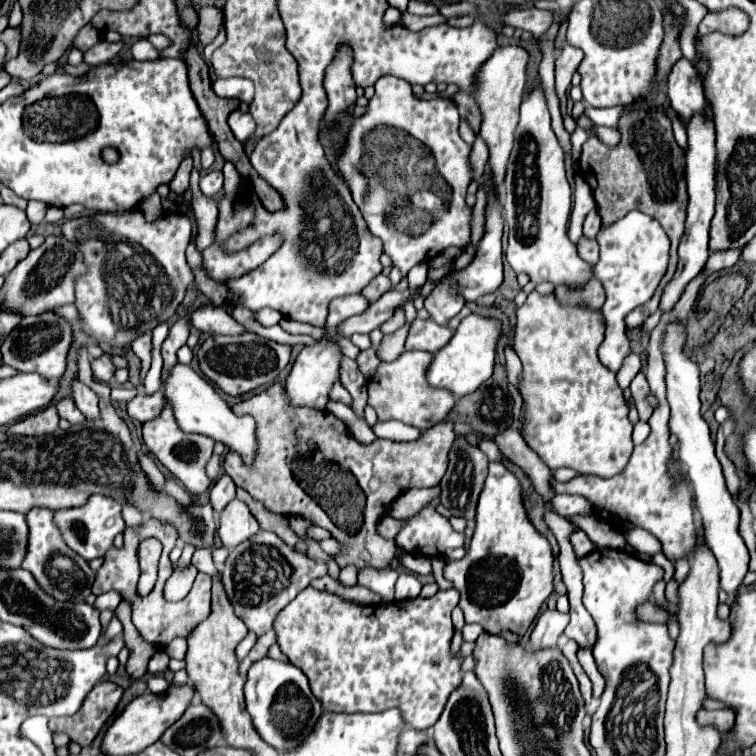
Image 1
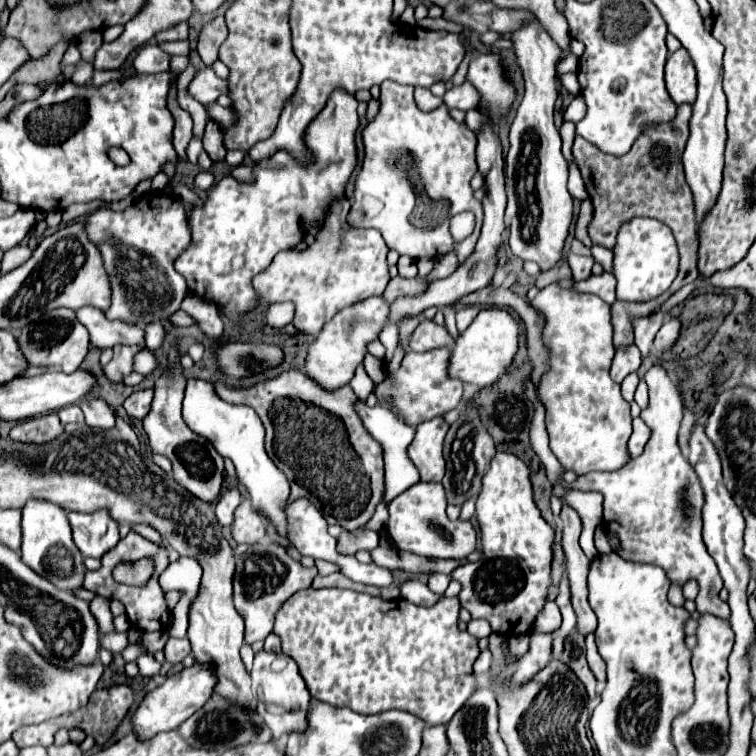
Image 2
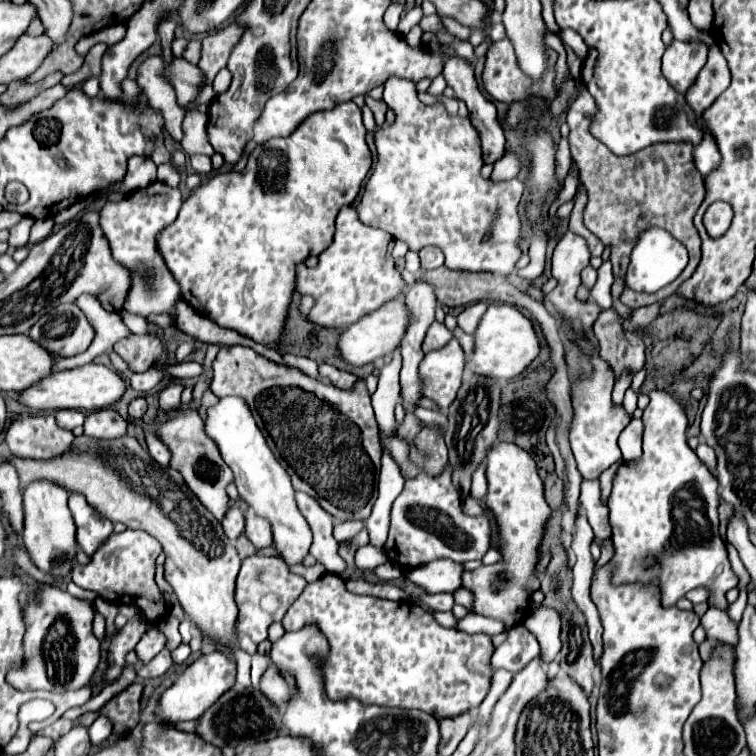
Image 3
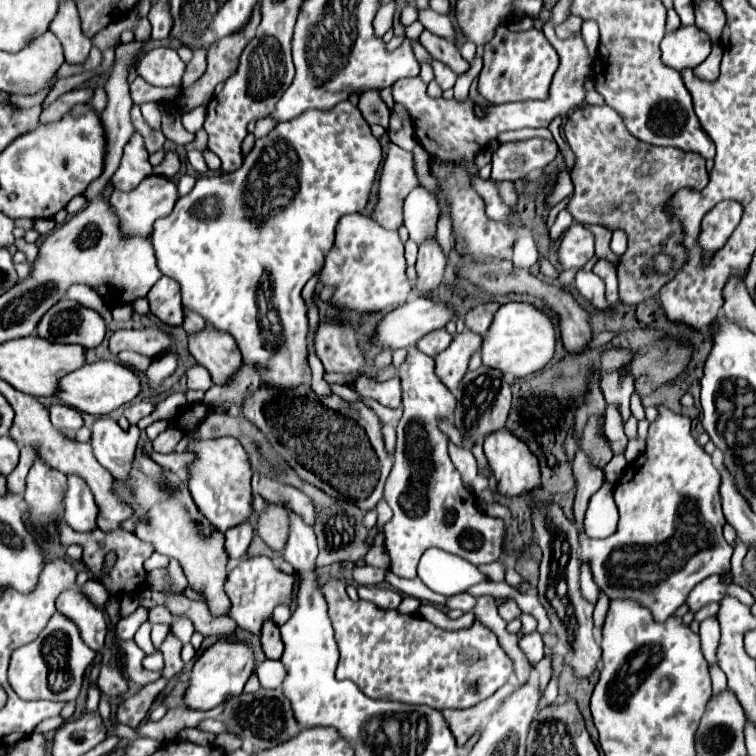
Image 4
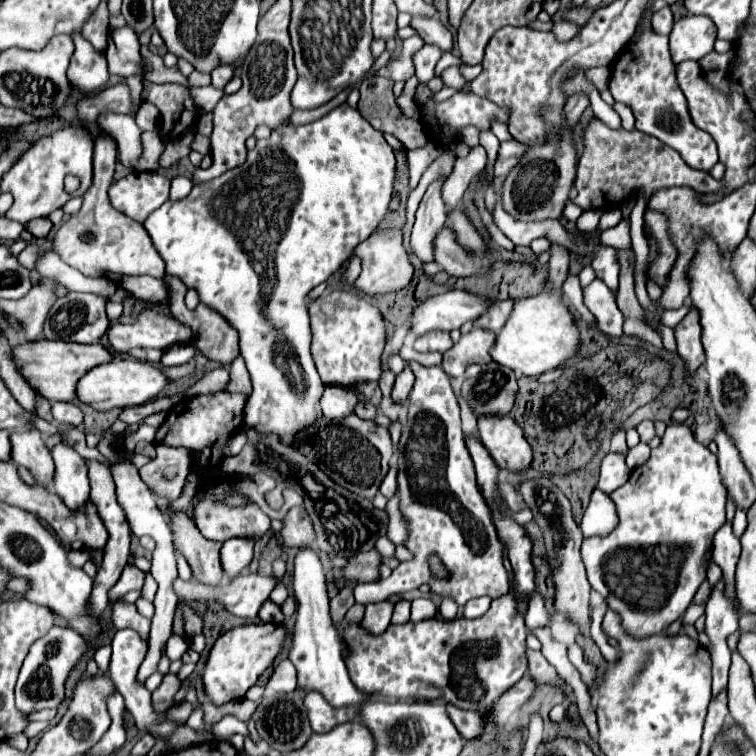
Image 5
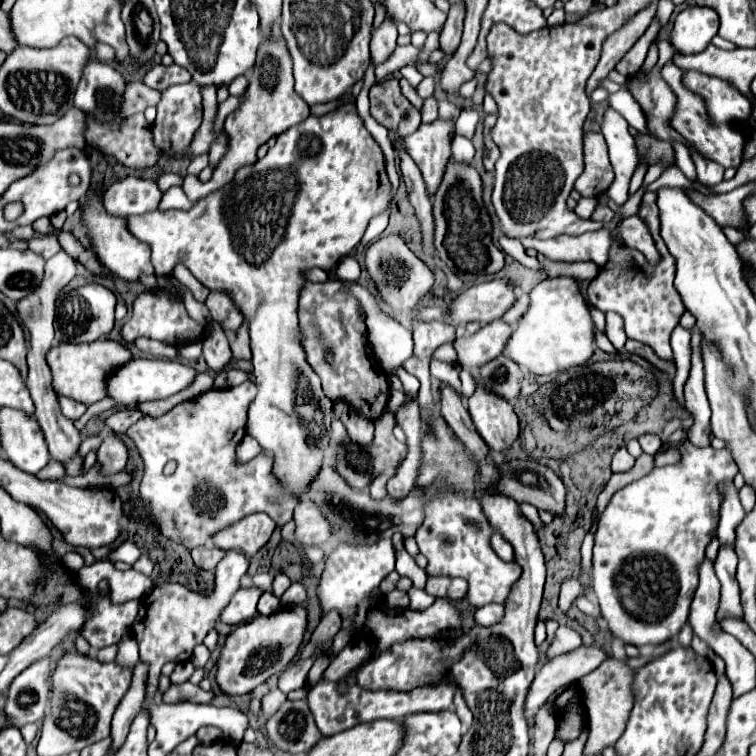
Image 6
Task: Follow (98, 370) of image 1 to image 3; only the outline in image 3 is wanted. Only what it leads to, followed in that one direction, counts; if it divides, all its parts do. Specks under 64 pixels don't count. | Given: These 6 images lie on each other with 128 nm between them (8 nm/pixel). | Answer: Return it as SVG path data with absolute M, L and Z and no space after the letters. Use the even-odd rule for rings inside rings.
M130 334L114 344L114 352L118 352L134 372L144 372L160 360L164 344L156 334Z

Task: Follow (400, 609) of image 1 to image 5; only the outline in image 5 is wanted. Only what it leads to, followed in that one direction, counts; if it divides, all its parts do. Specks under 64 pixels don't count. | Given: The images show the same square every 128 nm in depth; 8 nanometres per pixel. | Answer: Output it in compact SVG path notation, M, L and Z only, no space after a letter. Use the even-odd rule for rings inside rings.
M476 434L466 436L466 446L474 460L480 494L492 512L498 538L504 544L506 554L510 558L514 584L508 594L492 600L490 610L476 620L432 618L422 622L390 624L382 636L370 636L362 630L362 626L356 624L348 626L346 646L352 654L346 660L346 668L354 686L364 694L388 700L444 698L462 710L486 712L488 706L492 706L504 692L518 684L520 678L528 672L528 626L526 614L520 612L518 606L520 602L528 604L530 596L536 592L532 540L524 526L520 526L514 520L512 512L502 510L506 508L506 500L498 488L498 466L486 450L486 446L480 442Z

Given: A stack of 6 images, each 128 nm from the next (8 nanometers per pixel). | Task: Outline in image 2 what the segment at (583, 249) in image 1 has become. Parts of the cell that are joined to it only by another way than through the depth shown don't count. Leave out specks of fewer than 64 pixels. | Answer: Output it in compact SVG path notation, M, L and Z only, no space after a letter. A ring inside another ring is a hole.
M568 254L568 264L572 268L572 278L576 282L586 280L592 276L592 266L594 266L594 258L586 258L586 256L576 256L576 254Z

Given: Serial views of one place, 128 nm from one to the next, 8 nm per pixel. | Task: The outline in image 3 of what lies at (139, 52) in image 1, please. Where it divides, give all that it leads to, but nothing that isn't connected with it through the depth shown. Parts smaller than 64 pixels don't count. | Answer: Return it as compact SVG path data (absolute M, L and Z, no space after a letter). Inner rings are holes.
M160 56L148 58L138 68L138 84L144 88L144 96L148 98L150 108L154 108L162 116L164 130L176 142L182 142L182 138L184 138L184 130L182 130L184 110L176 102L174 88L170 84L164 84Z

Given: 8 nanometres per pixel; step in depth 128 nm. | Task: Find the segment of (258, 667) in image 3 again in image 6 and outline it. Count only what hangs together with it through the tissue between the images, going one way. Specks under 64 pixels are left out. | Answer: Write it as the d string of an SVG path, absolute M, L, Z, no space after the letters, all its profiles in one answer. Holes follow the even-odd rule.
M308 658L306 662L302 662L302 666L300 664L290 664L282 674L280 674L280 678L278 678L278 688L284 692L284 694L288 694L290 690L298 690L302 688L306 681L308 672L314 664L314 658Z

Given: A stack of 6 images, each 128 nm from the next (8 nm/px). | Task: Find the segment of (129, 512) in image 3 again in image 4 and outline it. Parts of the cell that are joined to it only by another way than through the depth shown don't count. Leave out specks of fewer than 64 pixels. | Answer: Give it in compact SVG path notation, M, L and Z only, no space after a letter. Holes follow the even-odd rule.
M136 456L134 468L130 472L130 482L114 482L120 498L134 508L134 514L146 514L150 524L140 524L136 528L136 536L154 546L154 552L176 558L194 590L202 592L208 600L208 608L212 614L222 616L228 612L228 596L224 594L224 576L228 556L224 552L224 534L212 532L204 516L200 516L186 482L178 478L178 474L162 470L156 462L146 456Z

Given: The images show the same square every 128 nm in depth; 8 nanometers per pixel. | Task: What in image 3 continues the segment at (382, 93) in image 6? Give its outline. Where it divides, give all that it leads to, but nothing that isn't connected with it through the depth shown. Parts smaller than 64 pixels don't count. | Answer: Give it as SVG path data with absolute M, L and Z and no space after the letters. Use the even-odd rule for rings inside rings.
M366 96L366 106L372 110L372 114L376 118L376 124L382 126L384 124L384 114L386 114L386 104L384 102L378 102L378 100L370 98L370 96Z

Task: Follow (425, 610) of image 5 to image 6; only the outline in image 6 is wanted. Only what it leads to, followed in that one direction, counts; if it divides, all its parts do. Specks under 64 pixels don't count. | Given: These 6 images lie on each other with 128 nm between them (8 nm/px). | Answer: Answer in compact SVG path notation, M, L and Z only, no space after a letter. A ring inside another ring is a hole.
M412 586L412 588L408 590L408 596L410 596L410 606L412 606L414 610L424 610L424 608L428 608L428 606L434 602L434 598L432 598L430 594L426 594L424 590L420 590L420 588L416 588L416 586Z

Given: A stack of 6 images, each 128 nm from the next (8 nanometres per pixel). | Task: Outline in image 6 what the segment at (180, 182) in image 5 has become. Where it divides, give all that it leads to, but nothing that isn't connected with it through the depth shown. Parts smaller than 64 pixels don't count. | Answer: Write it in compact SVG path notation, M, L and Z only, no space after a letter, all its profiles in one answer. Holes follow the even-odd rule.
M174 186L174 188L170 188L170 190L164 192L158 208L162 208L162 210L172 210L172 208L174 208L174 210L176 210L176 208L178 208L178 210L190 210L190 208L192 208L192 202L186 198L186 194L184 194L182 188Z

